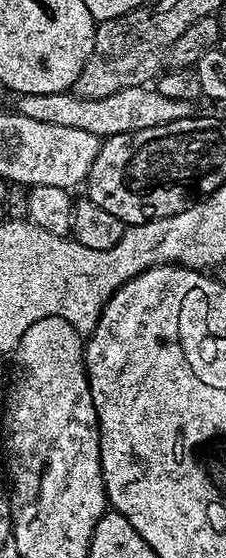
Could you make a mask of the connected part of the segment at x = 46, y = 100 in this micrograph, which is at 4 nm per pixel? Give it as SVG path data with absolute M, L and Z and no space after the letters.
M143 86L120 90L116 94L108 94L108 98L83 98L74 95L73 91L57 92L56 94L28 94L18 96L16 111L24 118L36 118L36 122L52 122L52 126L72 126L76 130L88 130L88 134L96 134L99 138L128 134L136 130L148 130L148 126L164 126L164 122L176 122L180 118L195 115L196 108L191 101L178 98L164 98L157 87Z

